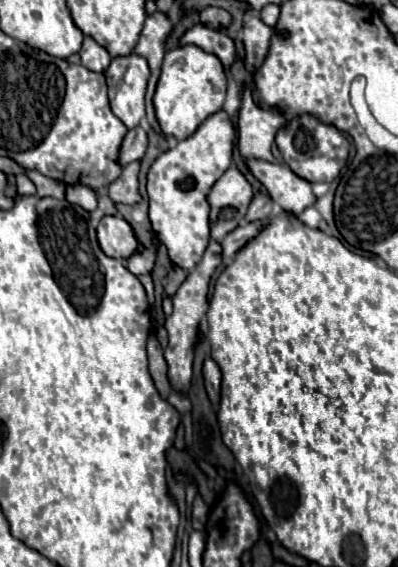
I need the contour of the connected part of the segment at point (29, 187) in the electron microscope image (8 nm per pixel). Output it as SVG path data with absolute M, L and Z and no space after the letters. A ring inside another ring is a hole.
M17 175L17 189L21 195L35 195L35 185L27 175Z

